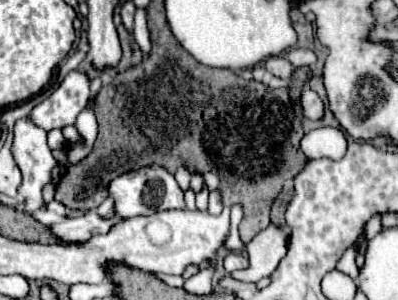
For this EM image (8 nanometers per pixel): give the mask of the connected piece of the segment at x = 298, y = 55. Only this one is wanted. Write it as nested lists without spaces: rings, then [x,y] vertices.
[[[292,48],[292,50],[286,54],[286,58],[288,58],[296,68],[300,68],[300,66],[310,66],[310,64],[316,62],[316,54],[314,54],[312,50],[302,50],[302,48]]]

